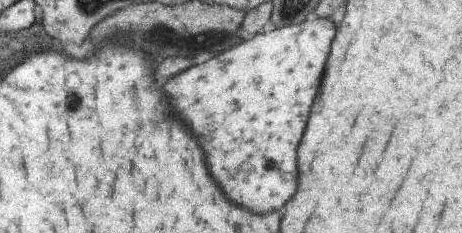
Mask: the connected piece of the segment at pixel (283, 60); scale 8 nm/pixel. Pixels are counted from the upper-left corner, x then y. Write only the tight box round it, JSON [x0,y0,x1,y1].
[162,17,334,214]

